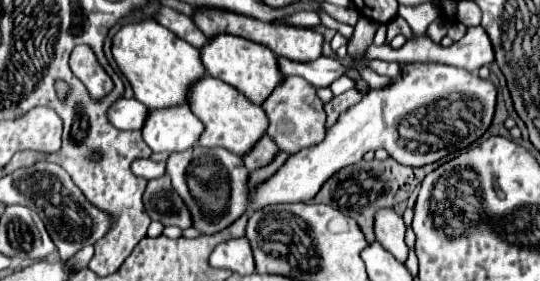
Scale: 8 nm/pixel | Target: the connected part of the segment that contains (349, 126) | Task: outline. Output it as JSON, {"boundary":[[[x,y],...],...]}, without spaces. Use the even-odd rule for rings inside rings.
{"boundary":[[[407,63],[403,79],[393,81],[385,89],[371,89],[355,107],[351,107],[351,111],[347,111],[347,115],[339,117],[339,123],[335,123],[335,127],[327,131],[323,143],[305,147],[299,153],[289,155],[289,159],[275,171],[275,175],[253,187],[249,197],[249,211],[257,211],[273,203],[311,201],[329,177],[333,177],[345,165],[355,165],[357,161],[361,161],[367,151],[385,149],[397,163],[403,163],[407,167],[423,167],[451,155],[453,151],[461,151],[475,143],[489,129],[495,113],[495,95],[497,89],[489,79],[485,81],[479,75],[467,73],[465,69],[437,63]]]}

